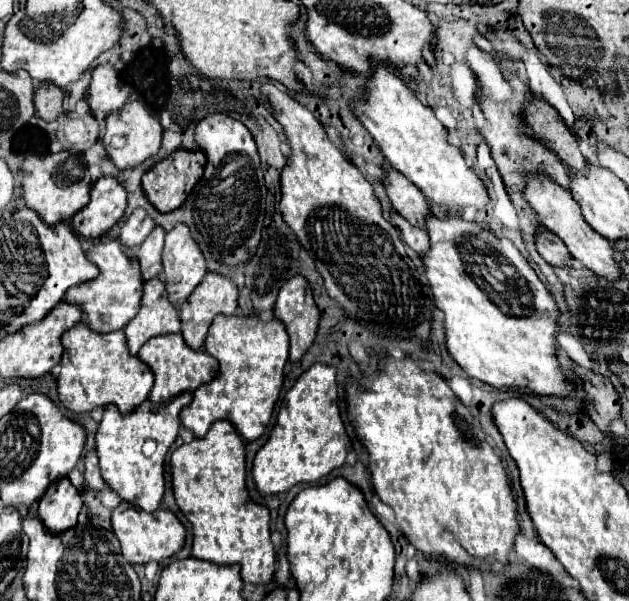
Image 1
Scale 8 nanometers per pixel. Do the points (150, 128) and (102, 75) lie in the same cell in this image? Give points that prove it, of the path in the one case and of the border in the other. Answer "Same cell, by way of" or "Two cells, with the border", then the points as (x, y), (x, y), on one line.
Two cells, with the border (105, 117), (120, 112), (124, 104), (134, 94)

